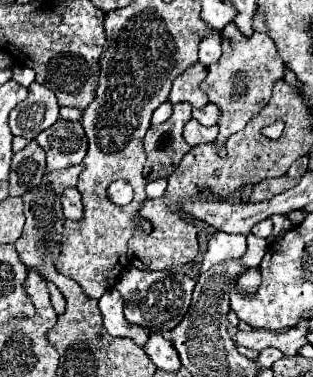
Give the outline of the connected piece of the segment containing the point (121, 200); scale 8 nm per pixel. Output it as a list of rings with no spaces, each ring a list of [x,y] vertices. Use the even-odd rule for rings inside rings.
[[[117,180],[109,186],[109,198],[113,204],[117,206],[125,206],[133,200],[133,188],[129,186],[129,182],[125,180]]]

